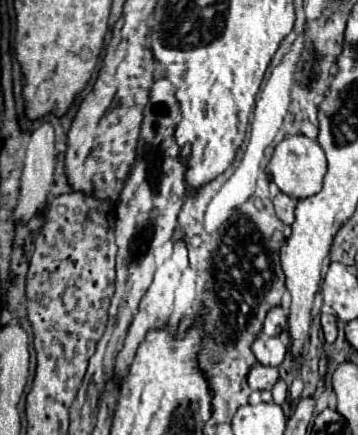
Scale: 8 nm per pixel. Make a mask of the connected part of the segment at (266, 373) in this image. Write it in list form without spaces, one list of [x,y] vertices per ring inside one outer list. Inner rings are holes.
[[[258,363],[248,373],[248,385],[256,391],[272,389],[278,379],[280,379],[280,375],[278,375],[276,367],[264,367],[264,365],[258,365]]]

